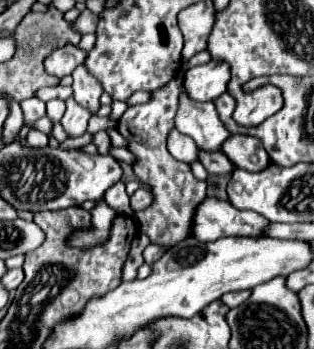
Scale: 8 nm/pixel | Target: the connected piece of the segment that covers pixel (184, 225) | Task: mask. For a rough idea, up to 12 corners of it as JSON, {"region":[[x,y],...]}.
{"region":[[179,79],[117,121],[153,205],[135,213],[171,249],[193,229],[205,181],[165,147]]}

